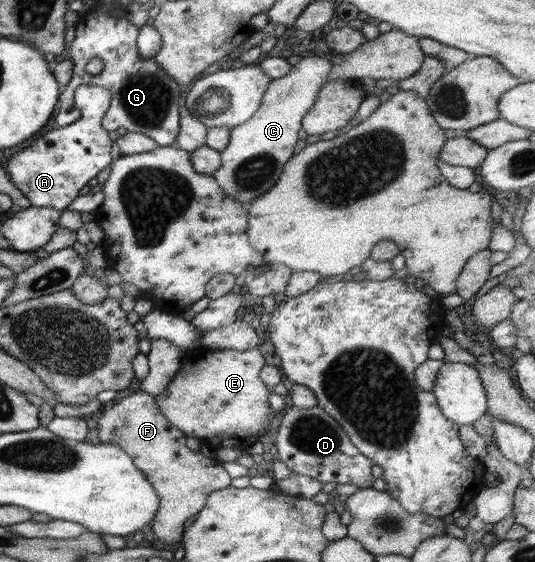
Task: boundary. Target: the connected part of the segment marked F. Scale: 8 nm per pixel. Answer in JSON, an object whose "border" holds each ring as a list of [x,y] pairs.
{"border":[[[137,391],[125,398],[114,401],[113,405],[101,413],[96,421],[98,430],[97,437],[99,443],[113,443],[125,451],[129,456],[133,466],[137,467],[145,475],[147,481],[157,494],[157,512],[151,520],[150,530],[153,533],[153,539],[157,539],[165,544],[180,544],[182,542],[182,533],[184,532],[183,523],[187,518],[195,516],[205,504],[207,495],[214,490],[221,490],[229,486],[230,476],[225,472],[221,463],[216,459],[209,459],[201,453],[195,453],[185,447],[185,436],[177,430],[159,411],[155,399],[145,392]]]}

